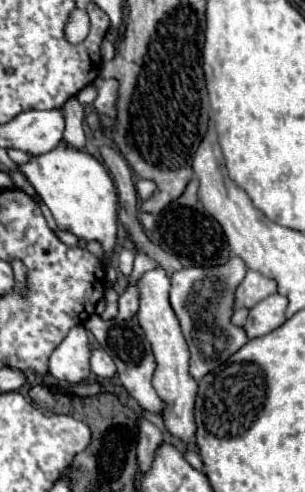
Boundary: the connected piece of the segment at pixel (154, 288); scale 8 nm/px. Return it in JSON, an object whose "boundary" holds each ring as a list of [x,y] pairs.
{"boundary":[[[161,267],[147,271],[141,279],[139,279],[139,289],[141,289],[141,305],[137,311],[139,317],[139,325],[145,331],[147,341],[151,343],[151,351],[155,355],[155,375],[153,375],[153,387],[157,391],[157,395],[161,397],[161,401],[165,403],[163,407],[163,423],[165,429],[177,437],[183,443],[189,443],[195,437],[197,425],[195,425],[195,415],[193,415],[193,407],[195,407],[195,395],[197,395],[197,381],[189,375],[189,351],[187,351],[187,343],[183,339],[181,327],[177,323],[177,317],[169,305],[169,279],[165,275],[165,271]]]}

